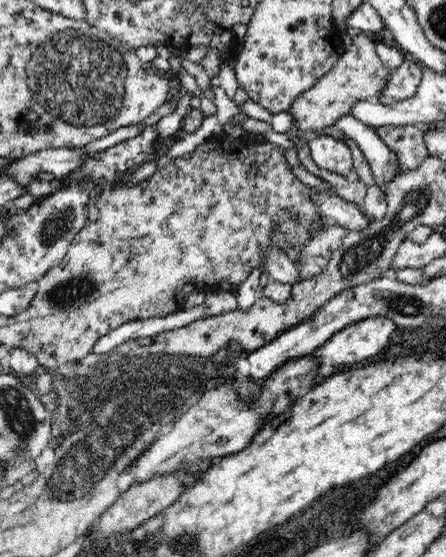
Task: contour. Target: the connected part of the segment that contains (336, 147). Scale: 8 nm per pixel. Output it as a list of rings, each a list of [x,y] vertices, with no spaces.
[[[319,135],[311,140],[309,148],[313,162],[321,170],[329,170],[350,179],[355,178],[352,150],[341,138]]]

